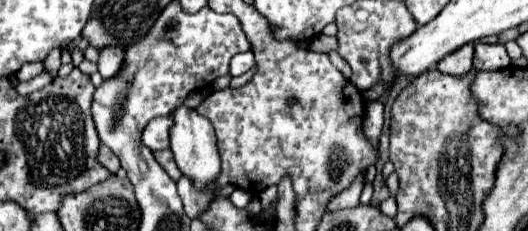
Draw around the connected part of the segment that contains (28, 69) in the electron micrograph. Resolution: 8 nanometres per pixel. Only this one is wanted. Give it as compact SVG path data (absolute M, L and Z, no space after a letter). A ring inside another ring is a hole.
M32 61L32 63L24 63L22 65L22 69L16 73L16 77L18 77L18 81L28 81L28 79L32 79L32 77L36 77L40 71L44 69L44 65L42 65L42 61Z

